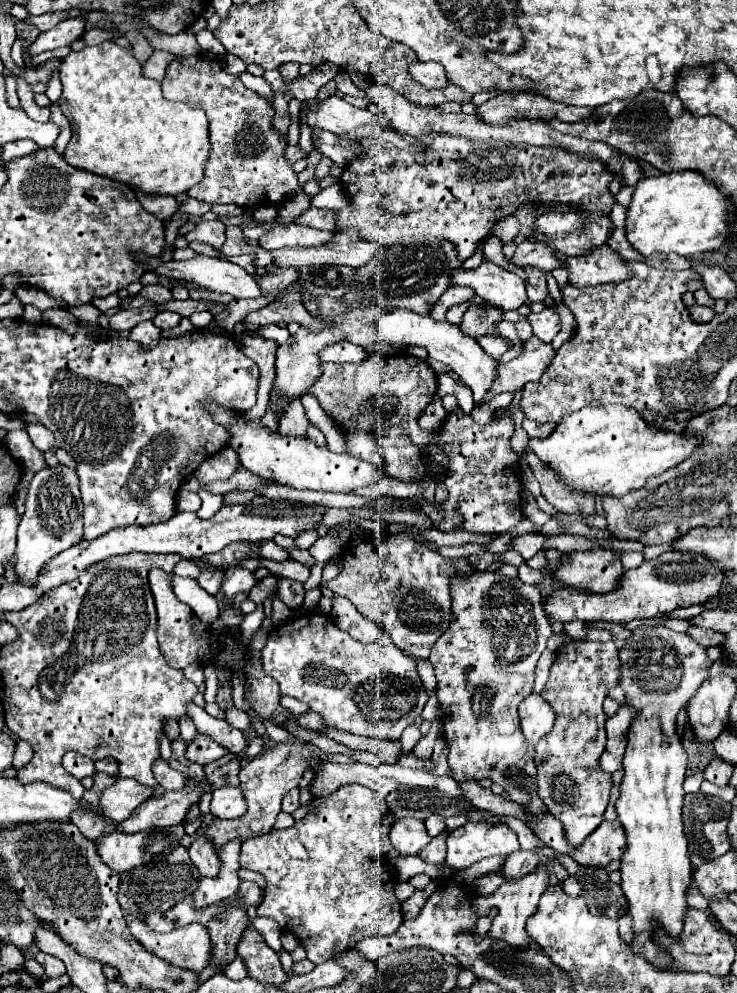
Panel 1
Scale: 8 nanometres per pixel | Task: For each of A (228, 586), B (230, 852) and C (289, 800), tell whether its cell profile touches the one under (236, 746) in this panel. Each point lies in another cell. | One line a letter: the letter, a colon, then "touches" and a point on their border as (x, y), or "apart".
A: apart
B: apart
C: apart

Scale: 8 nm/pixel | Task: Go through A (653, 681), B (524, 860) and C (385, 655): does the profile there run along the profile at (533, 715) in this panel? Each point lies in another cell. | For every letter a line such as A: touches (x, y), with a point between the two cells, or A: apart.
A: apart
B: apart
C: apart

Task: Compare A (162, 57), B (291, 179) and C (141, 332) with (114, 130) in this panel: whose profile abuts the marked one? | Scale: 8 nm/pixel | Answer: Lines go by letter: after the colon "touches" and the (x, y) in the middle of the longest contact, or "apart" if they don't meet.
A: touches (147, 76)
B: touches (208, 127)
C: apart

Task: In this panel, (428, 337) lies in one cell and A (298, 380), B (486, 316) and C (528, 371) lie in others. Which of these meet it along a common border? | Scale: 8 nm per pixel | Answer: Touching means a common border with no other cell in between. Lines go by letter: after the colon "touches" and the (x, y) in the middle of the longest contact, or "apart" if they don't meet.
A: touches (376, 331)
B: touches (466, 333)
C: touches (491, 382)

